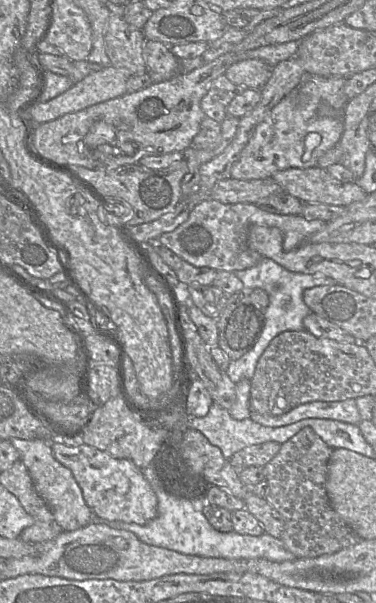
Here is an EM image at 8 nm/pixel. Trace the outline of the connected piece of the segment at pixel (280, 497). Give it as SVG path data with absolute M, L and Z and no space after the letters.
M305 427L281 444L277 455L264 466L269 485L266 501L285 521L280 537L297 558L332 554L356 544L360 538L332 508L326 492L327 465L333 452L319 435Z

